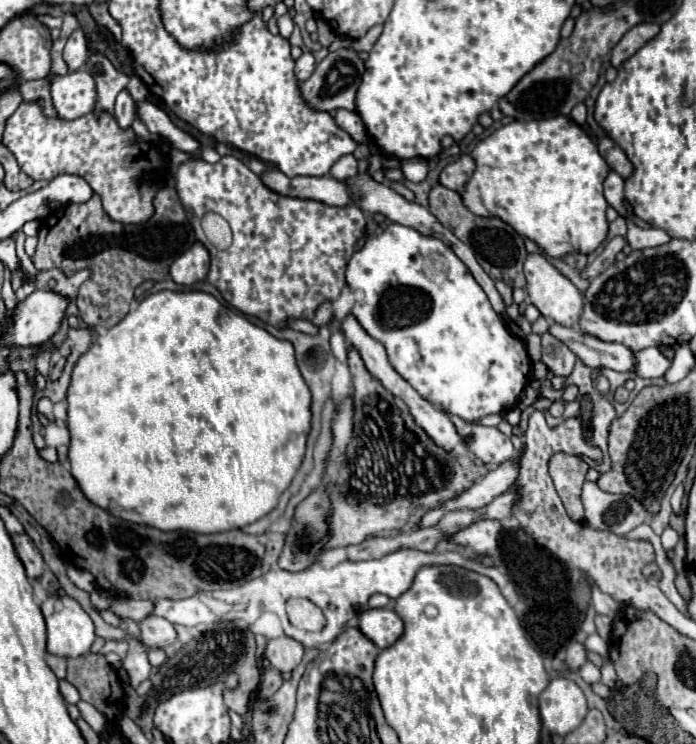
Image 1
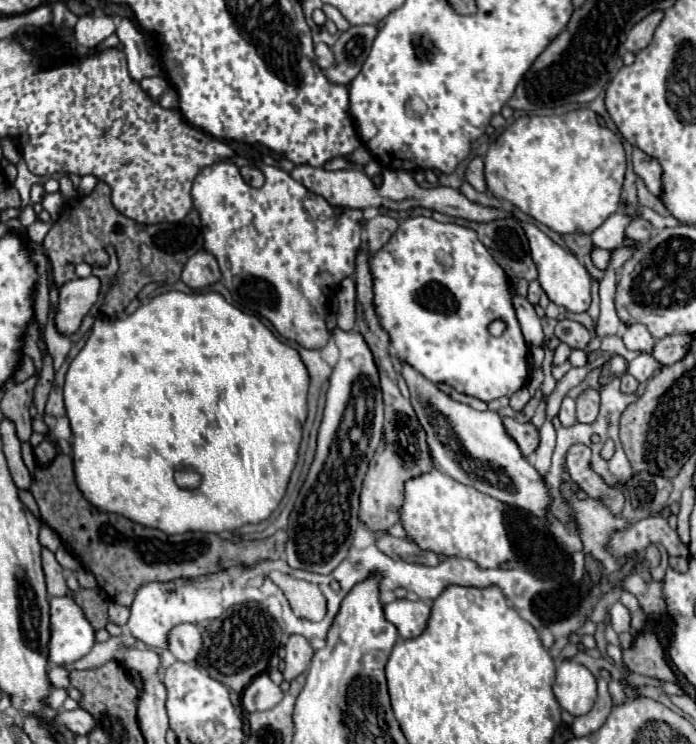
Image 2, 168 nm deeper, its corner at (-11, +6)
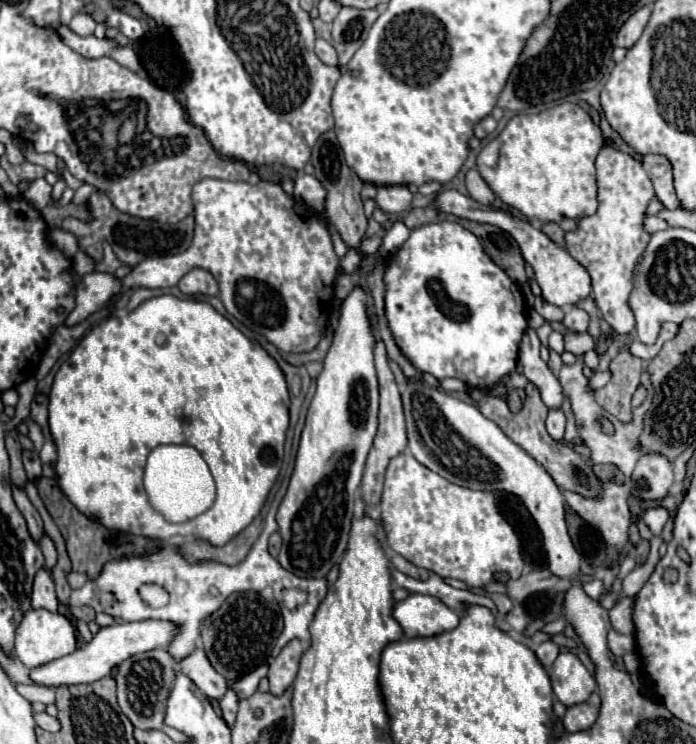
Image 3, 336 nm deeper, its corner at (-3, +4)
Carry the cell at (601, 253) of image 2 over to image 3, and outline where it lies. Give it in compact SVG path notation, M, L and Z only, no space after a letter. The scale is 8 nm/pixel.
M605 143L595 161L597 169L597 199L599 209L595 215L577 221L577 229L565 233L567 251L587 267L593 279L593 297L603 313L603 319L615 333L627 335L635 329L635 317L627 303L633 291L633 275L651 235L643 229L647 205L655 197L651 179L647 177L641 161L613 149Z

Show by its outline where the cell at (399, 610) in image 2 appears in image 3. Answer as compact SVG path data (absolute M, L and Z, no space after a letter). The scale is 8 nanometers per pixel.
M409 595L397 601L393 617L407 637L431 637L459 625L459 615L431 595Z

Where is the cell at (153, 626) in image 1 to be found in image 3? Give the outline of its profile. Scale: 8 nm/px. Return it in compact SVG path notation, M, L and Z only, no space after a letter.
M195 651L193 655L189 655L187 659L181 661L181 667L187 671L187 677L209 697L209 699L217 699L221 701L221 697L225 695L225 691L229 689L227 679L223 679L223 675L219 675L207 655L203 651Z

